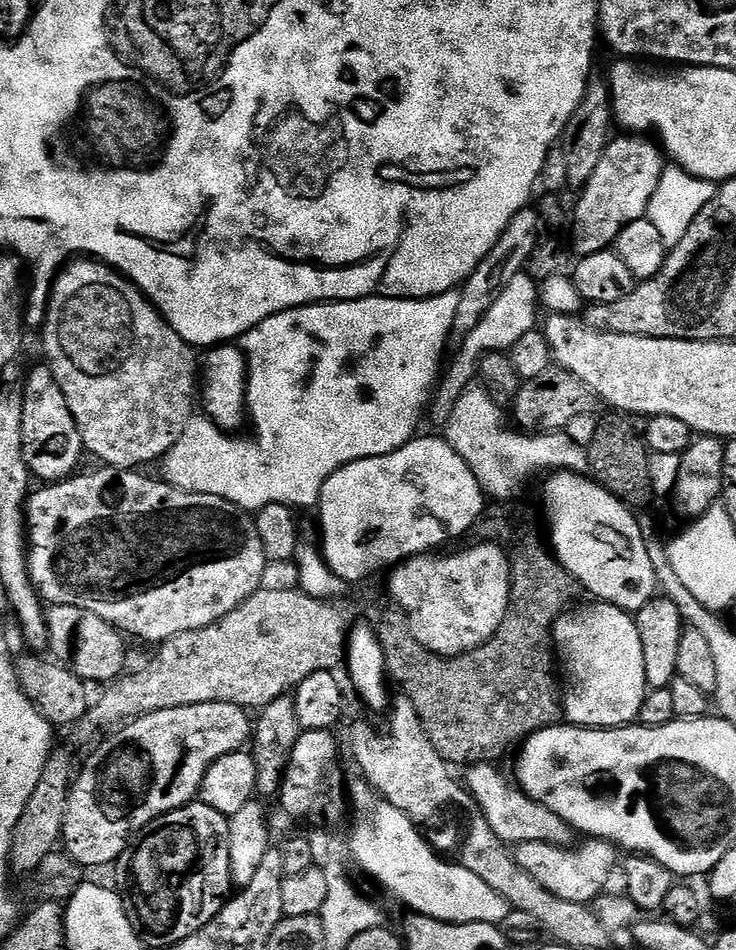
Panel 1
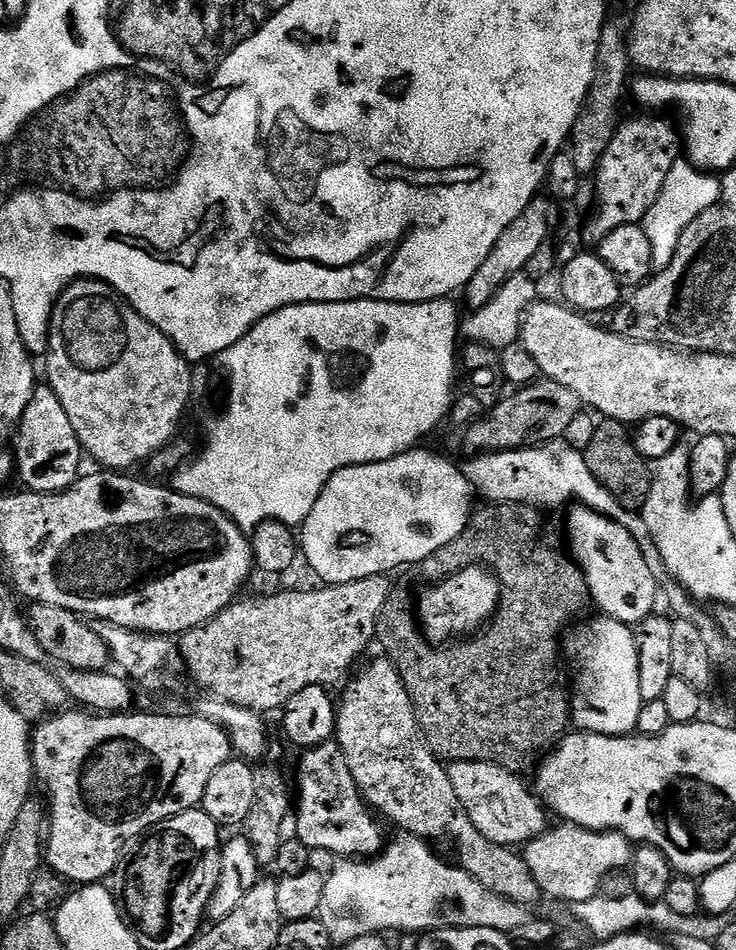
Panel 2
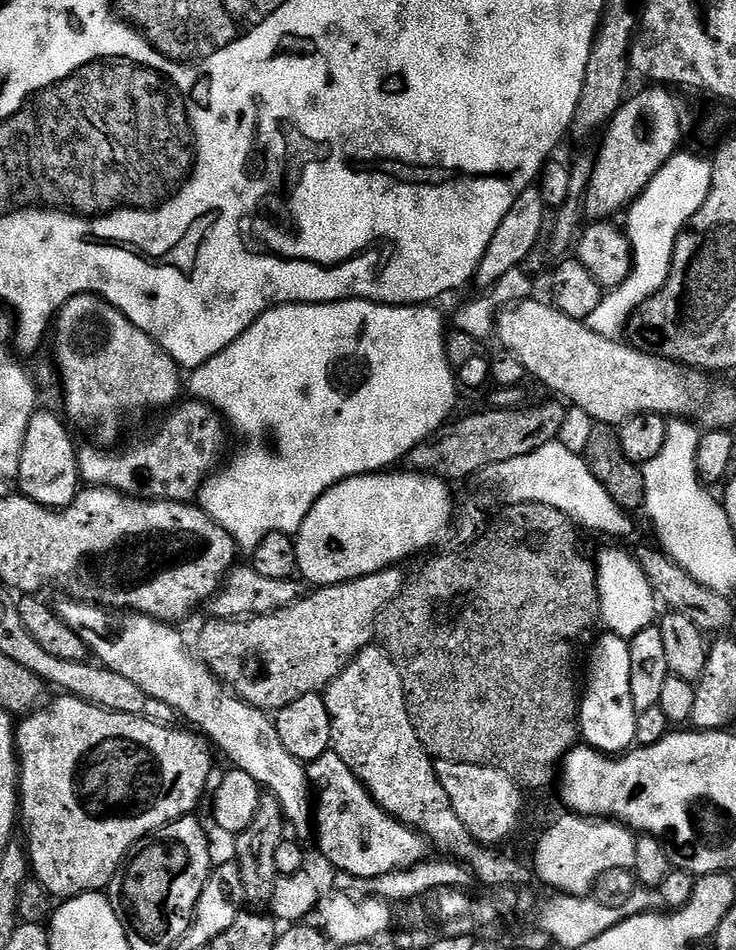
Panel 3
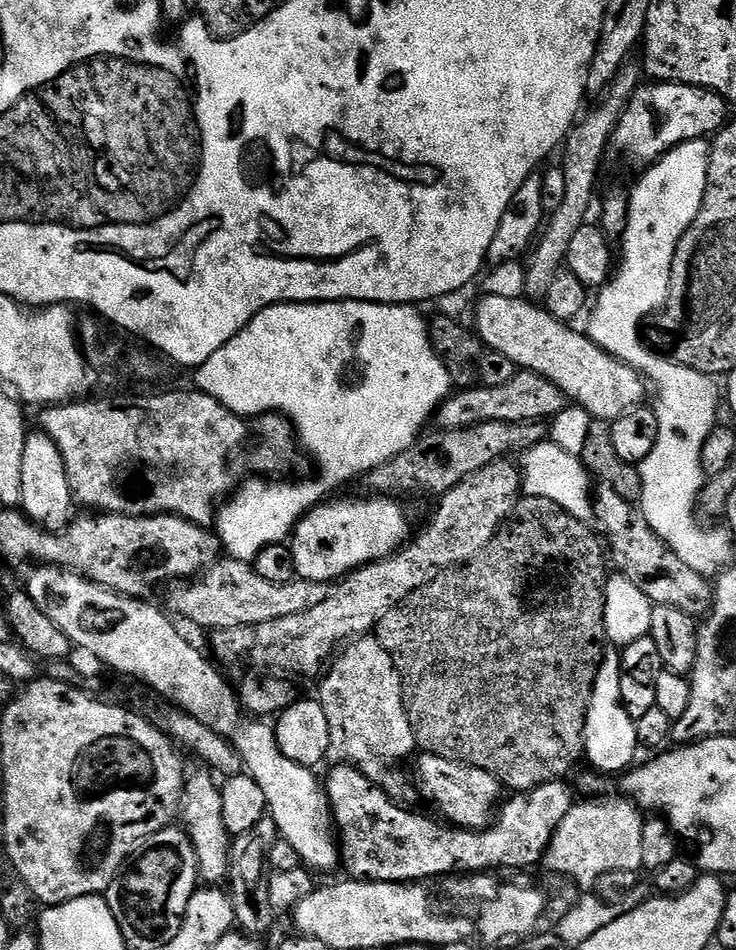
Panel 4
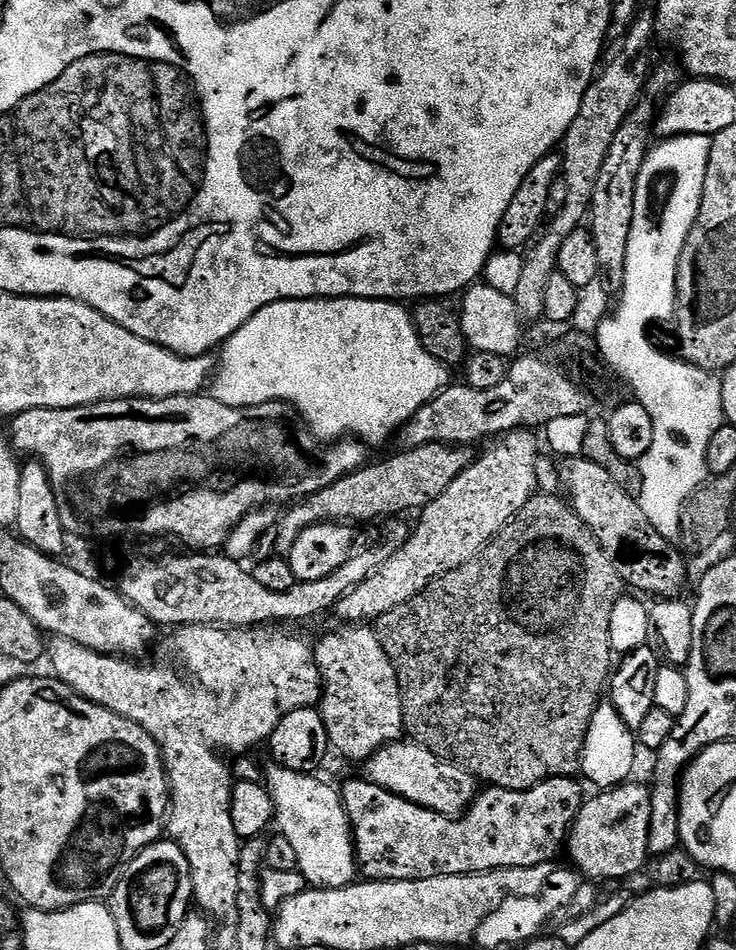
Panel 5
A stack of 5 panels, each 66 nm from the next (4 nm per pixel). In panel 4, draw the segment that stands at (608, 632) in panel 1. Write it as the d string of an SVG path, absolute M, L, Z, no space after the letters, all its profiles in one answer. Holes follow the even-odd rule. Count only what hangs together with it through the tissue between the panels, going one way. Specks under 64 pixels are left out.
M605 651L604 661L594 682L592 701L586 714L586 730L584 731L584 754L587 763L592 763L597 773L623 773L633 767L636 752L638 753L638 734L636 722L630 718L626 706L622 702L622 682L620 681L620 652Z

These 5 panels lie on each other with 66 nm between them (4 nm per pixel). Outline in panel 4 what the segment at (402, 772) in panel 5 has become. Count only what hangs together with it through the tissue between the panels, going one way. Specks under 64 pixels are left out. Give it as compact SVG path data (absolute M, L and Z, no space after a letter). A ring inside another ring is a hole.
M427 754L421 755L416 764L416 776L420 779L419 791L428 800L433 800L440 807L439 815L449 825L458 828L483 830L492 823L494 813L501 803L502 785L486 770L478 770L474 766L466 766L458 762L450 762L446 758L438 758Z

